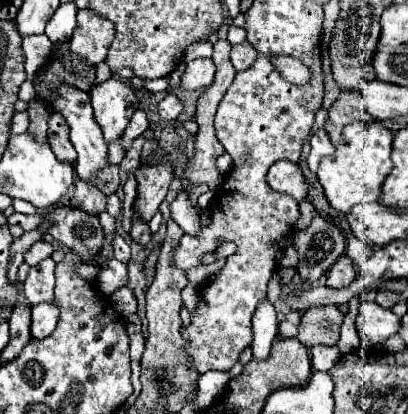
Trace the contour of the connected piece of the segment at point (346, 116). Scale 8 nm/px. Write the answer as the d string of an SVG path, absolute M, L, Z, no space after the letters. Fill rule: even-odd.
M342 92L340 98L330 108L330 118L326 122L326 132L332 138L332 144L340 144L342 128L352 122L372 122L372 118L366 114L362 106L362 94L360 92Z

